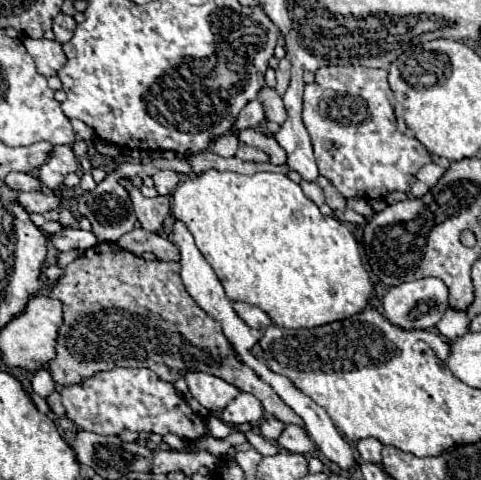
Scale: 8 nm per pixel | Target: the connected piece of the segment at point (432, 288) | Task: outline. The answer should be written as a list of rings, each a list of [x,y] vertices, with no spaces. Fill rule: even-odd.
[[[420,278],[420,280],[412,280],[412,282],[404,282],[398,284],[394,288],[388,290],[388,294],[382,298],[382,306],[386,312],[386,318],[404,328],[404,330],[414,330],[414,328],[434,328],[438,324],[438,320],[444,316],[448,306],[448,288],[442,280],[438,278]],[[420,304],[426,304],[428,310],[420,312]]]

